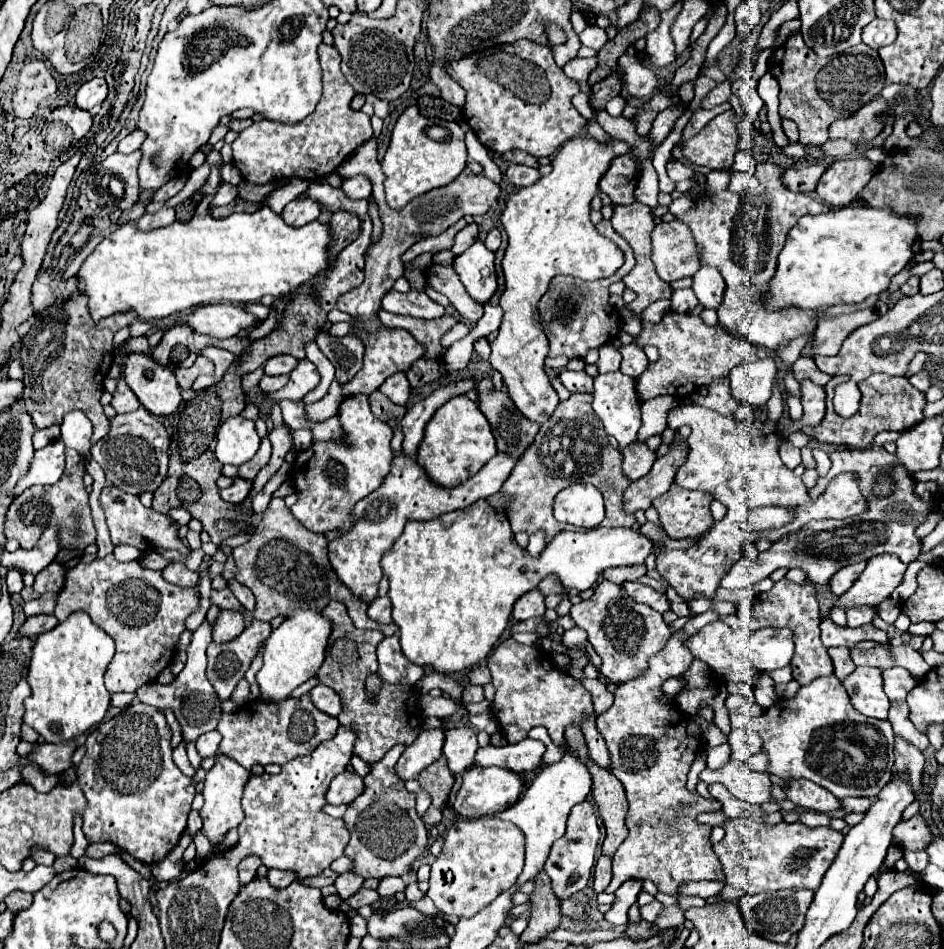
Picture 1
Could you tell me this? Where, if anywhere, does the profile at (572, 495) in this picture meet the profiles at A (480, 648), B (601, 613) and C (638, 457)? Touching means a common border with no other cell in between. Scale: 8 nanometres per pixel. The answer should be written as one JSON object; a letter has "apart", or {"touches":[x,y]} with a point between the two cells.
{"A":{"touches":[593,527]},"B":"apart","C":"apart"}

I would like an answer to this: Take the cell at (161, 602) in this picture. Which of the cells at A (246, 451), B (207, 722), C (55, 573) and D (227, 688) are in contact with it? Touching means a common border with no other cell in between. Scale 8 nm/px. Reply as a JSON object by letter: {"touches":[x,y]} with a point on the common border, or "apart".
{"A":"apart","B":{"touches":[144,684]},"C":{"touches":[64,581]},"D":"apart"}

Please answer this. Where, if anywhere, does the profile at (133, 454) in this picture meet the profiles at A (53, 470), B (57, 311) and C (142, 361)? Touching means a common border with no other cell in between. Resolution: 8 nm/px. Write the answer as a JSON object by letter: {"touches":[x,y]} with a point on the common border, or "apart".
{"A":"apart","B":{"touches":[106,434]},"C":{"touches":[150,412]}}

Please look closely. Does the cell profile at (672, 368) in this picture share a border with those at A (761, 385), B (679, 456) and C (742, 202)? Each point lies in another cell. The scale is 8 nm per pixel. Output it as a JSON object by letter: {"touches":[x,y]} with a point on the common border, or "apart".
{"A":{"touches":[739,365]},"B":"apart","C":{"touches":[738,334]}}

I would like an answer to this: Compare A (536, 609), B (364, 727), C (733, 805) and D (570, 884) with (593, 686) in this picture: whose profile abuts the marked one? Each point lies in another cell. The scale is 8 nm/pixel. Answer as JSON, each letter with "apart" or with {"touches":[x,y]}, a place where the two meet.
{"A":"apart","B":"apart","C":"apart","D":"apart"}

